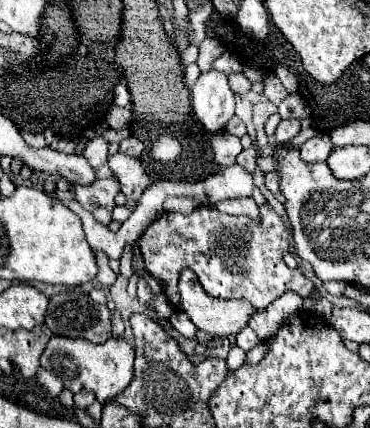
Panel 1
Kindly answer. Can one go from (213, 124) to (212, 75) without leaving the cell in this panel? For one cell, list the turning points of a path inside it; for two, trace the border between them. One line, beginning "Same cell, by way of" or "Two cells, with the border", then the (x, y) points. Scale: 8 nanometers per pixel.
Same cell, by way of (205, 110)

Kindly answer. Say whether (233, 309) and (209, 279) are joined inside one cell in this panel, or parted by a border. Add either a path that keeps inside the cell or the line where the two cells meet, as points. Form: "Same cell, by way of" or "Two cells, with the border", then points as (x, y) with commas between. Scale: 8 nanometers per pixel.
Two cells, with the border (192, 270), (197, 275), (199, 284), (201, 284), (210, 297), (218, 298), (219, 300), (244, 300), (252, 305)

